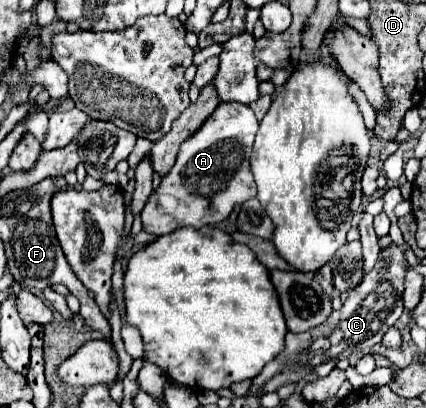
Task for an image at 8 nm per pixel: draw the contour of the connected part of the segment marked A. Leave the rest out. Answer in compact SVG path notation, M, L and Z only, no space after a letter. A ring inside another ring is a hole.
M221 102L197 134L189 136L181 144L175 166L163 176L161 186L155 190L157 194L153 194L141 214L143 230L159 238L183 226L201 228L205 224L219 224L237 204L257 196L253 174L249 174L249 154L257 128L259 122L247 104ZM165 196L175 198L175 210L169 212L169 206L159 204L159 198Z

